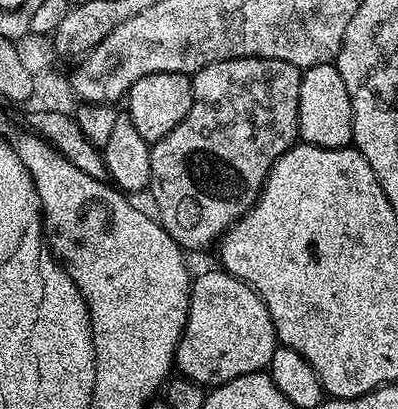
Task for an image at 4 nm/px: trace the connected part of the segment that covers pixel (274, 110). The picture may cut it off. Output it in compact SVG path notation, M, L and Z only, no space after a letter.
M256 56L218 60L191 76L193 102L189 114L165 138L151 145L149 193L155 199L154 211L163 229L180 248L214 245L255 205L277 158L294 148L299 140L300 86L301 69L297 66Z

